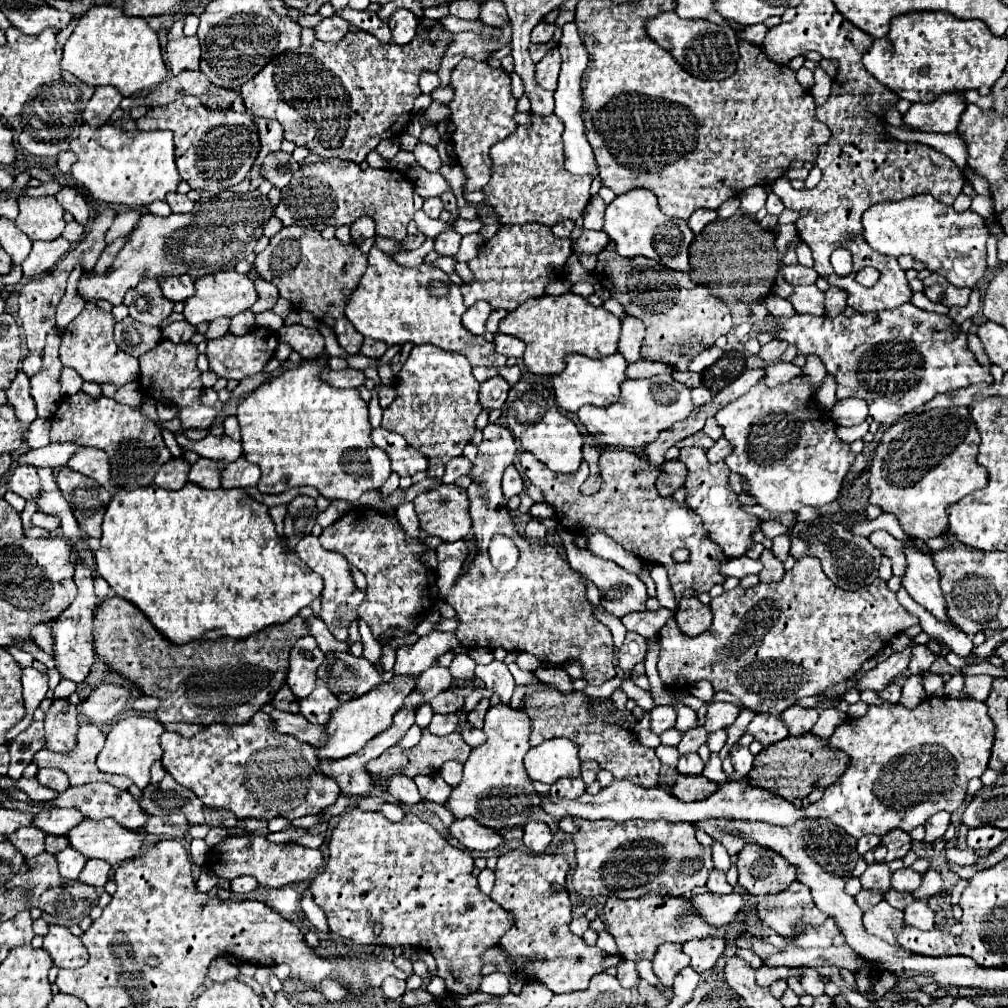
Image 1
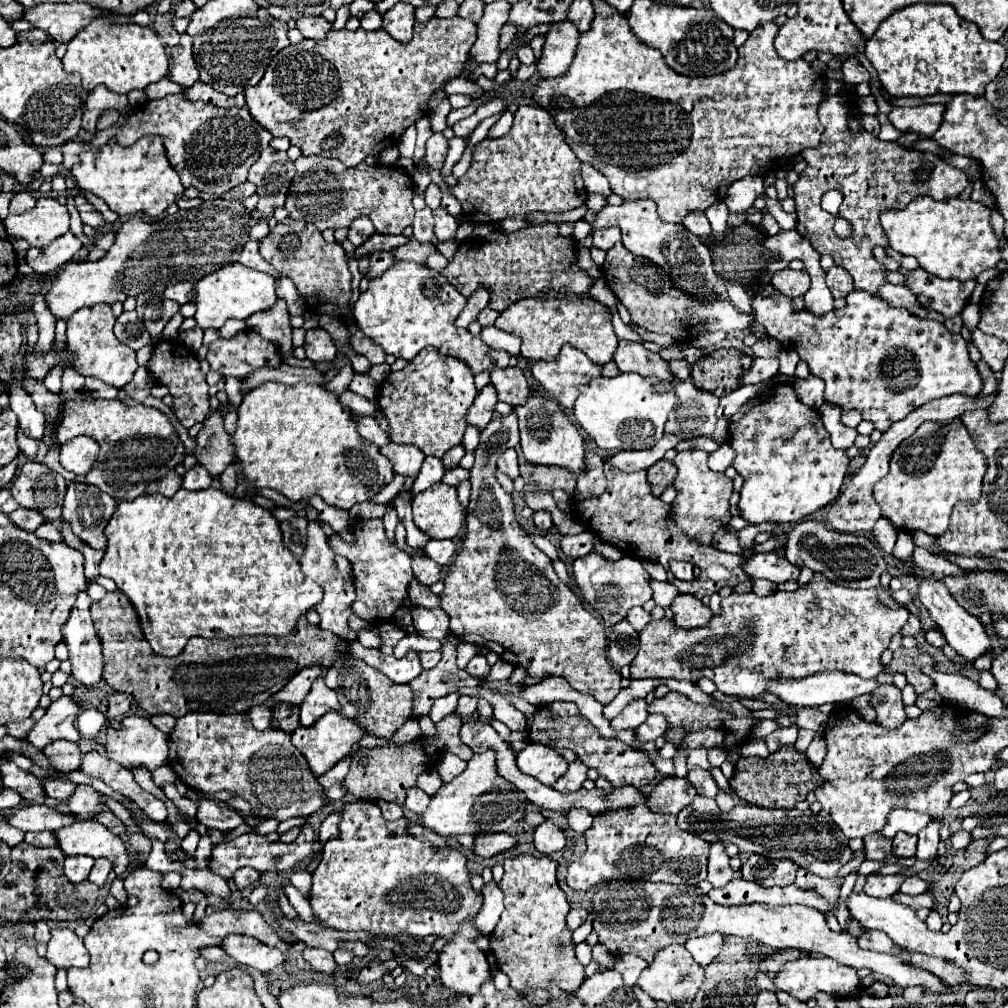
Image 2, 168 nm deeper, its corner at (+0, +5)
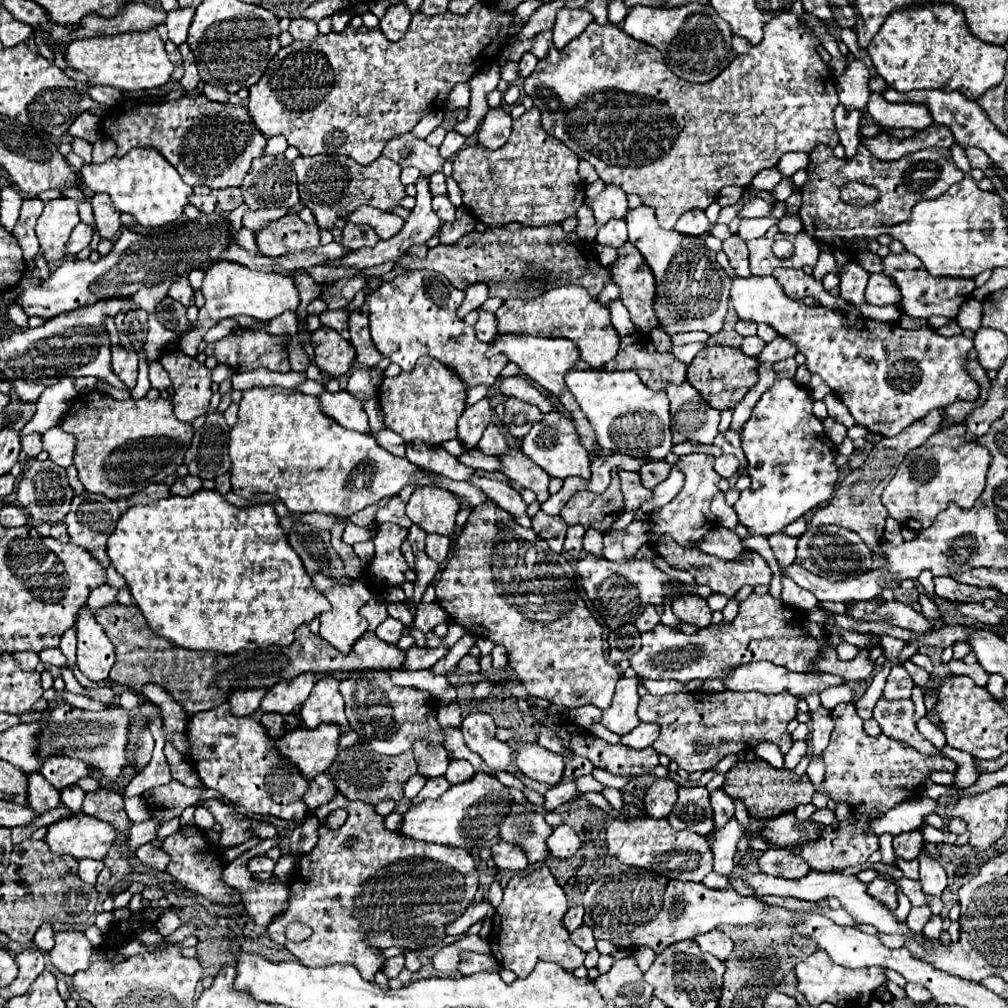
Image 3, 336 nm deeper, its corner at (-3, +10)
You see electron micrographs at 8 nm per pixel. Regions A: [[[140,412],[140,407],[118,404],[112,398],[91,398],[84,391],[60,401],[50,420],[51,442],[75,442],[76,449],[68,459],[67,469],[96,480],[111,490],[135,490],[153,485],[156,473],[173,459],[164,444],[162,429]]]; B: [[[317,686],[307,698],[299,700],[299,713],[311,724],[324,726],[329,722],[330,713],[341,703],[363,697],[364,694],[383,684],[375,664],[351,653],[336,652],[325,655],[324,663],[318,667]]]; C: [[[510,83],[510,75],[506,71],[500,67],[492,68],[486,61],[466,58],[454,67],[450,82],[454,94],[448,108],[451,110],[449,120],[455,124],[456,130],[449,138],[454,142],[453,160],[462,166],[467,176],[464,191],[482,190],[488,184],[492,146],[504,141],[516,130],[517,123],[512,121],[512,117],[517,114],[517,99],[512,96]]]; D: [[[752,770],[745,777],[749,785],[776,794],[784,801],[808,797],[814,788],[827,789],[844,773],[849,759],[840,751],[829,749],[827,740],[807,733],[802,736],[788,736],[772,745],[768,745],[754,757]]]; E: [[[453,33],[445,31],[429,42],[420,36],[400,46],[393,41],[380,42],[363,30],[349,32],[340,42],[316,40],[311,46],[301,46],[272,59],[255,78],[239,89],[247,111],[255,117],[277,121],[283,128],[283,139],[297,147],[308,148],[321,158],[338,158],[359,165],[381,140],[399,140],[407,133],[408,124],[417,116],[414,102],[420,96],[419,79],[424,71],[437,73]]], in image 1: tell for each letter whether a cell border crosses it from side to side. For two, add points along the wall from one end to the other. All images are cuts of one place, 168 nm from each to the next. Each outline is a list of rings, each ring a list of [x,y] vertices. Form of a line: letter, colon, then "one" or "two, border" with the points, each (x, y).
A: two, border (81, 447), (92, 446), (99, 448), (107, 455), (110, 466), (108, 486)
B: two, border (318, 682), (322, 682), (341, 702)
C: one
D: one
E: one

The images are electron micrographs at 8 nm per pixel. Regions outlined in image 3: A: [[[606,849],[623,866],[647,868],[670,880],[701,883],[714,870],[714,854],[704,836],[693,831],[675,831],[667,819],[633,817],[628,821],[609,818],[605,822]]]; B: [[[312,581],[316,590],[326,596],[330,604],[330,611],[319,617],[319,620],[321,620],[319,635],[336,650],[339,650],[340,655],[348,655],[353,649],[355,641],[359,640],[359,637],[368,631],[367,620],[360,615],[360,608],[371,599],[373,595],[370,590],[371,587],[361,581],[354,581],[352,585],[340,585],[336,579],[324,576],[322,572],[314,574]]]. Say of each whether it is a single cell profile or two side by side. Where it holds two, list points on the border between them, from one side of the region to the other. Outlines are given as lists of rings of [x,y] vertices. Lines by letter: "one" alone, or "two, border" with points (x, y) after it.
A: one
B: one

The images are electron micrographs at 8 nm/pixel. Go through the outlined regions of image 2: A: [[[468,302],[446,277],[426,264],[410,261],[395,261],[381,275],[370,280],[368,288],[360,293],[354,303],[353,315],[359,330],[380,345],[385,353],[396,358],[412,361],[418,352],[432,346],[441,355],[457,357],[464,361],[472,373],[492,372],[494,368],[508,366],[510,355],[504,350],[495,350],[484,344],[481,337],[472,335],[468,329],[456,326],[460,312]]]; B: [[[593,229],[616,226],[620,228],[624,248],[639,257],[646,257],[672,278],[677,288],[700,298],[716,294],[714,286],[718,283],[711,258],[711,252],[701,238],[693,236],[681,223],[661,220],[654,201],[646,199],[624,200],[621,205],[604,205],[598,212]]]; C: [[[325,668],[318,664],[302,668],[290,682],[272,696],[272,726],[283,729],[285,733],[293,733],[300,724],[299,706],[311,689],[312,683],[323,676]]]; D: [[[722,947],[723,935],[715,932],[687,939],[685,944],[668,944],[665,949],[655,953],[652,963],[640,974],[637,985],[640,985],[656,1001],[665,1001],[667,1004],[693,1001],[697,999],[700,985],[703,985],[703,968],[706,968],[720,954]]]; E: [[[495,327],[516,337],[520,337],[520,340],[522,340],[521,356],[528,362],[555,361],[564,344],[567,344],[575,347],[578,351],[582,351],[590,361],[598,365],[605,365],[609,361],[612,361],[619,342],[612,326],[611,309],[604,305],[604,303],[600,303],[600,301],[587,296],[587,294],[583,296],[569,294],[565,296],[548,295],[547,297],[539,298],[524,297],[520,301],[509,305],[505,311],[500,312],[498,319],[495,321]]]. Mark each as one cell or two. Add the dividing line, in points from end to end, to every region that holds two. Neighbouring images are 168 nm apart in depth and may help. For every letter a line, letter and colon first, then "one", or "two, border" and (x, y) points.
A: one
B: one
C: two, border (272, 703), (282, 702), (299, 705)
D: two, border (685, 944), (685, 949), (702, 968)
E: one

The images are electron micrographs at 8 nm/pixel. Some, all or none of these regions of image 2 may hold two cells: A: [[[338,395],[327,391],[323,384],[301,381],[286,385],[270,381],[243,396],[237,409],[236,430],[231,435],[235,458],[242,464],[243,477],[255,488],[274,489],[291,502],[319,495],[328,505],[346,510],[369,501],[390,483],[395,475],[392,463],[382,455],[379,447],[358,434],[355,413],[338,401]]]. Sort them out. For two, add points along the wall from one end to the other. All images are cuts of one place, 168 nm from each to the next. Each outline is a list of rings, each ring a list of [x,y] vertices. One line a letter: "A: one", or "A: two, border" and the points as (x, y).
A: one

